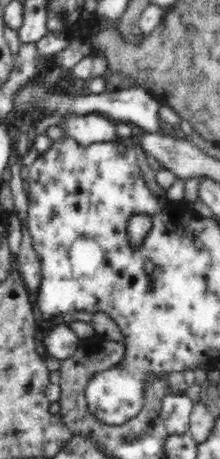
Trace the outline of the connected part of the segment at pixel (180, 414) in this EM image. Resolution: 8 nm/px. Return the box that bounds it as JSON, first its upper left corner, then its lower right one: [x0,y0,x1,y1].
[159,394,193,436]

